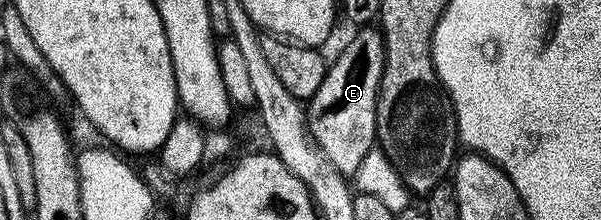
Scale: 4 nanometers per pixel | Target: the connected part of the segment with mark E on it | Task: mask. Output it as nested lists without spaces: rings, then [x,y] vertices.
[[[362,29],[358,35],[358,40],[354,43],[351,51],[346,51],[339,57],[338,63],[329,64],[324,81],[320,89],[311,99],[308,100],[308,128],[309,135],[314,140],[314,144],[327,155],[328,161],[332,163],[336,170],[345,177],[357,176],[360,169],[360,161],[368,157],[368,153],[376,147],[376,105],[378,104],[378,86],[382,76],[382,63],[385,60],[386,48],[384,39],[377,30]]]

